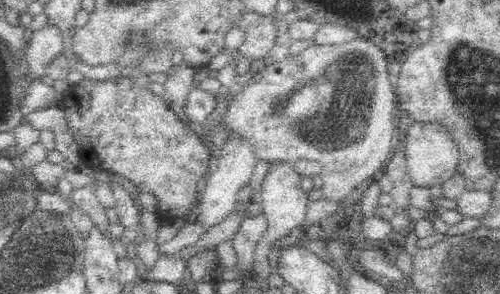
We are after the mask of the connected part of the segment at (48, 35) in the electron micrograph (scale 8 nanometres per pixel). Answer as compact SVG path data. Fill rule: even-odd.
M45 26L37 32L33 32L31 42L25 46L25 66L29 68L29 78L37 82L39 78L47 76L47 66L59 58L61 54L67 54L63 46L63 32L57 26Z

